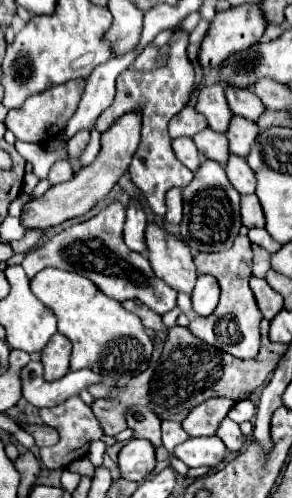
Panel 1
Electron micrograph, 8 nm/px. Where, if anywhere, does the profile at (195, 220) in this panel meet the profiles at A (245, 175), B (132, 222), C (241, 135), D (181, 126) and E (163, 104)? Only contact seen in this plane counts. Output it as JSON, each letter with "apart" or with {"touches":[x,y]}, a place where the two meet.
{"A":{"touches":[229,182]},"B":"apart","C":"apart","D":"apart","E":{"touches":[189,182]}}

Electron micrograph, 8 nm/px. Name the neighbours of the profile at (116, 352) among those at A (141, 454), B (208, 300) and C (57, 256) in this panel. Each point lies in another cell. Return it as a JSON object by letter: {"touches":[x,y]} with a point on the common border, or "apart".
{"A":"apart","B":"apart","C":{"touches":[83,277]}}

